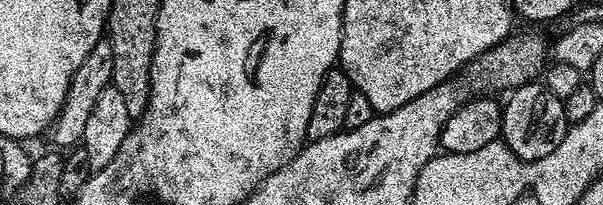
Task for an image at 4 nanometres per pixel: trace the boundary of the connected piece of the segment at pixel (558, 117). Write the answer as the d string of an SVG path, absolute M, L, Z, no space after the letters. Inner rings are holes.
M532 81L524 87L517 87L506 99L501 107L501 139L509 149L513 149L516 157L528 163L537 163L549 153L553 153L557 145L561 145L569 126L563 100L554 96L542 82Z

